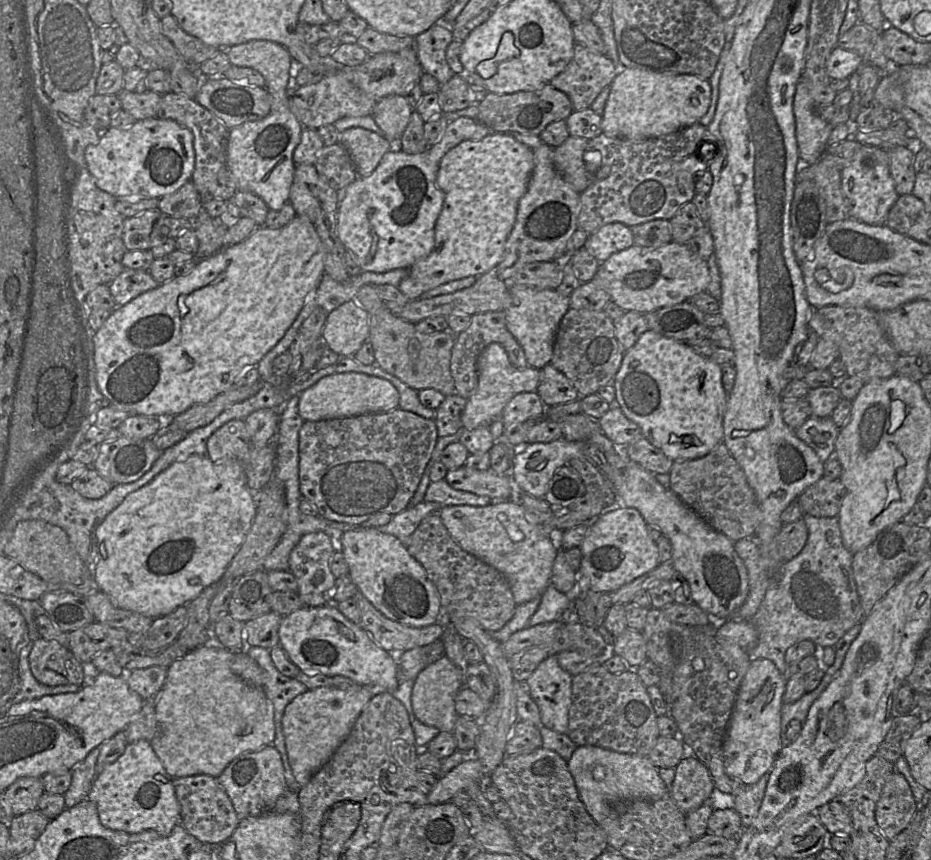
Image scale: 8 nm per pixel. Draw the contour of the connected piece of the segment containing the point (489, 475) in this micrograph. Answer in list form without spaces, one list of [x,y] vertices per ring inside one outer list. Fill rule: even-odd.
[[[463,466],[458,469],[448,470],[444,479],[456,490],[487,496],[490,499],[510,499],[511,484],[509,477],[499,475],[491,468],[476,470]]]

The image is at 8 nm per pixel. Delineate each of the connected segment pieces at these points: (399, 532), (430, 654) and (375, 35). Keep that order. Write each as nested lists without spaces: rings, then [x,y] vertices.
[[[423,501],[411,508],[406,508],[402,512],[393,515],[388,524],[379,526],[376,529],[397,537],[407,548],[411,535],[419,526],[421,521],[431,513],[440,512],[442,507],[443,506],[439,503]]]
[[[437,640],[429,645],[416,647],[403,652],[400,658],[400,668],[405,678],[414,680],[428,665],[445,656],[443,643]]]
[[[367,27],[365,31],[357,39],[348,39],[353,40],[357,45],[365,49],[369,55],[384,53],[384,52],[393,52],[397,53],[406,48],[415,49],[415,37],[410,36],[394,36],[385,33],[378,32],[377,30]]]

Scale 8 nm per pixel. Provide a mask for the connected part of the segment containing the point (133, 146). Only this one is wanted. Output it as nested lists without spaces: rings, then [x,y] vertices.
[[[152,117],[129,128],[109,127],[101,132],[99,143],[86,147],[85,160],[98,188],[118,200],[160,199],[191,180],[195,168],[193,133],[176,121]]]

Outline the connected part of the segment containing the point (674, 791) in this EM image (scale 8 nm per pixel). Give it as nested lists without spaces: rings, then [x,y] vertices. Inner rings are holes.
[[[691,753],[675,767],[670,795],[685,815],[699,808],[711,798],[714,782],[706,765]]]

